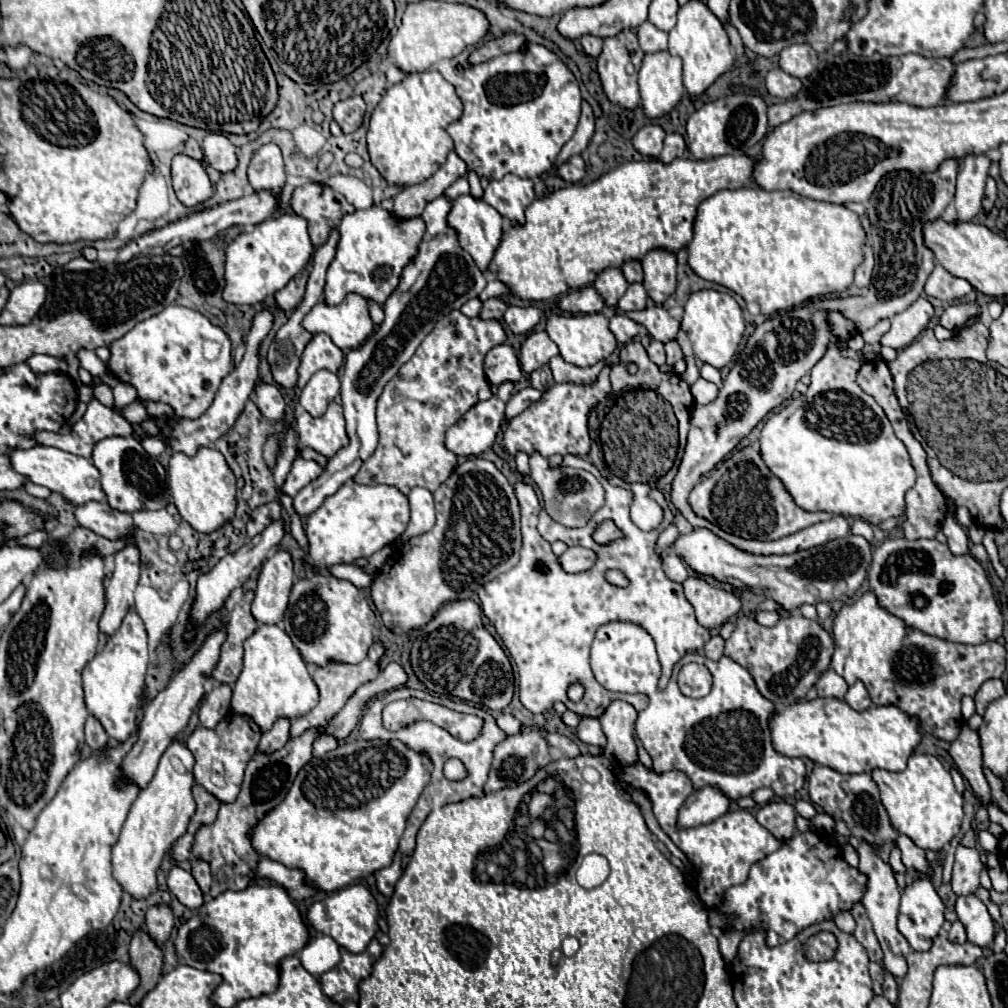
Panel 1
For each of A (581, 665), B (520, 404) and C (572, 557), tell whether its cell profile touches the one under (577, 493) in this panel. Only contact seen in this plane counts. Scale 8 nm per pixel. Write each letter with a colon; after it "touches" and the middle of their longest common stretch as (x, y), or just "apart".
A: touches (594, 513)
B: touches (539, 453)
C: apart

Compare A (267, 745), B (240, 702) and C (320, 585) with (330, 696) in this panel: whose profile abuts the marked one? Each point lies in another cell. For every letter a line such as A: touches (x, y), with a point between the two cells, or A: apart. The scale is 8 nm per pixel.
A: touches (289, 729)
B: touches (318, 694)
C: touches (346, 662)

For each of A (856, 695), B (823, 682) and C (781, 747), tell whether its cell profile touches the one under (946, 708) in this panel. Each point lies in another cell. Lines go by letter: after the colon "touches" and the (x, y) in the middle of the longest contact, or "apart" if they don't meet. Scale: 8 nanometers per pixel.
A: touches (865, 689)
B: touches (840, 675)
C: touches (903, 711)

